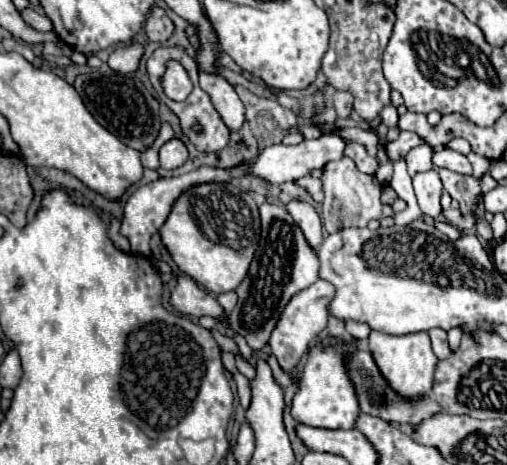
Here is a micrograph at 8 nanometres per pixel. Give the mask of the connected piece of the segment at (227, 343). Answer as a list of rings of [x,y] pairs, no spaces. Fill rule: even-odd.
[[[212,330],[212,334],[223,352],[230,352],[234,355],[237,353],[240,354],[239,348],[237,347],[236,343],[233,341],[233,339],[222,335],[217,330]]]

